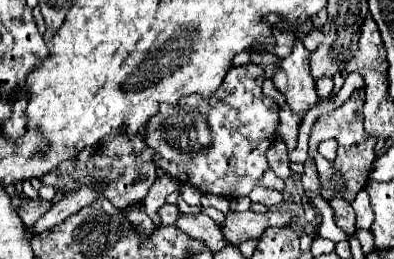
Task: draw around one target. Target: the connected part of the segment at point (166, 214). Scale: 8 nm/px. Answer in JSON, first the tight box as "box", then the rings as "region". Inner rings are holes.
{"box":[157,203,179,225],"region":[[[165,203],[163,207],[159,207],[157,213],[159,213],[163,225],[173,225],[175,219],[179,217],[179,209],[177,209],[177,205],[169,205],[169,203]]]}

